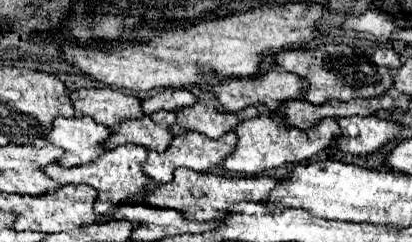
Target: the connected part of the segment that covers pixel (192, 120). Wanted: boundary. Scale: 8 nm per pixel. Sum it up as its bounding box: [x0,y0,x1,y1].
[177,100,225,138]

